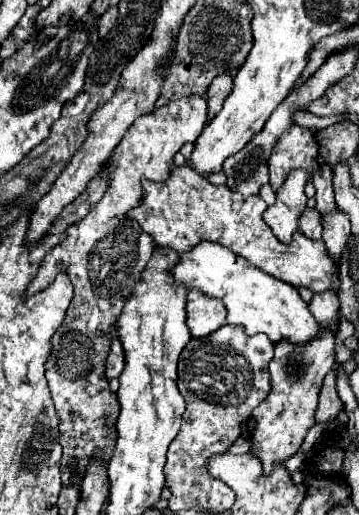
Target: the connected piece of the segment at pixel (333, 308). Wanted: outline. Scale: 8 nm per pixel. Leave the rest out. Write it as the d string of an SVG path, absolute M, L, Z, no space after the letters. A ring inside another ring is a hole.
M327 290L315 294L313 300L309 302L309 310L321 324L317 336L311 338L307 344L291 344L289 340L281 340L279 344L275 344L275 356L269 364L271 390L267 398L251 414L255 420L255 432L251 434L251 454L255 454L261 460L265 474L271 474L277 462L289 460L303 444L309 428L315 424L315 410L323 378L333 370L335 364L335 336L337 336L335 328L339 326L339 292Z

